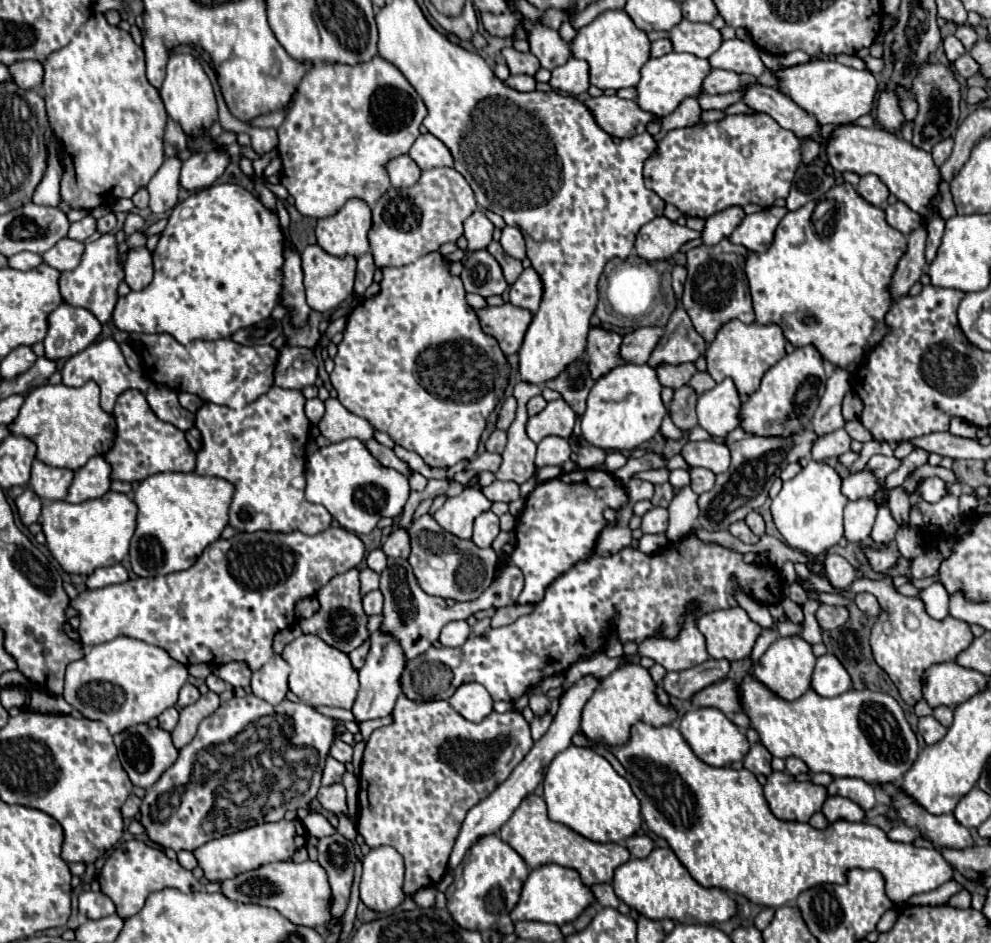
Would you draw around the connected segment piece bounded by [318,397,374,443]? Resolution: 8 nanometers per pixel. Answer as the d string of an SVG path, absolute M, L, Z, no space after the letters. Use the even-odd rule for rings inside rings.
M332 397L326 401L326 413L318 423L318 427L320 427L320 433L332 443L338 443L350 437L366 443L366 439L374 437L374 427L370 427L366 419L350 413L338 399L332 399Z

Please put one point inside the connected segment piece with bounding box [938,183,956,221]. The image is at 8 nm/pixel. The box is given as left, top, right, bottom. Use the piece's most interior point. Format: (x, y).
(946, 209)

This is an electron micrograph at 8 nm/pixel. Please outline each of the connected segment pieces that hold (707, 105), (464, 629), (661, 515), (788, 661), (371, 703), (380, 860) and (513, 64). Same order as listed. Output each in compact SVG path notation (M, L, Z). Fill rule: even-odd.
M732 91L732 93L726 93L726 95L700 95L698 101L700 101L700 107L704 111L714 111L714 109L728 109L730 105L738 103L740 99L744 97L744 91Z
M450 621L442 633L440 633L440 643L444 647L460 647L470 635L470 627L466 621Z
M652 507L642 517L644 533L666 533L666 527L668 527L668 511L664 507Z
M792 635L792 637L776 639L776 641L766 649L766 653L762 655L760 663L754 667L754 677L756 677L768 691L774 691L774 695L778 695L780 699L794 701L794 699L802 697L802 695L810 689L810 677L812 677L814 663L816 663L816 657L812 655L810 643L804 641L800 635Z
M374 631L370 635L370 651L368 651L366 663L360 671L360 691L358 691L358 697L352 707L356 721L386 717L392 713L394 703L396 703L398 695L402 693L400 675L402 675L404 663L406 663L406 657L404 657L402 645L398 643L398 639L394 639L394 635L386 635L386 631Z
M388 845L370 849L362 861L360 899L374 911L392 911L404 901L404 861L402 855Z
M504 49L502 51L512 75L516 73L526 73L526 75L536 75L536 71L540 69L538 59L532 53L518 53L514 49Z

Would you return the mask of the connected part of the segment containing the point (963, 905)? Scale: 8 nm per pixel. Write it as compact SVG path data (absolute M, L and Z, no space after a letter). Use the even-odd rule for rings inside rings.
M962 889L960 893L956 893L956 895L950 897L948 905L952 905L952 907L960 907L960 909L968 909L968 907L970 907L970 897L972 897L970 891Z

